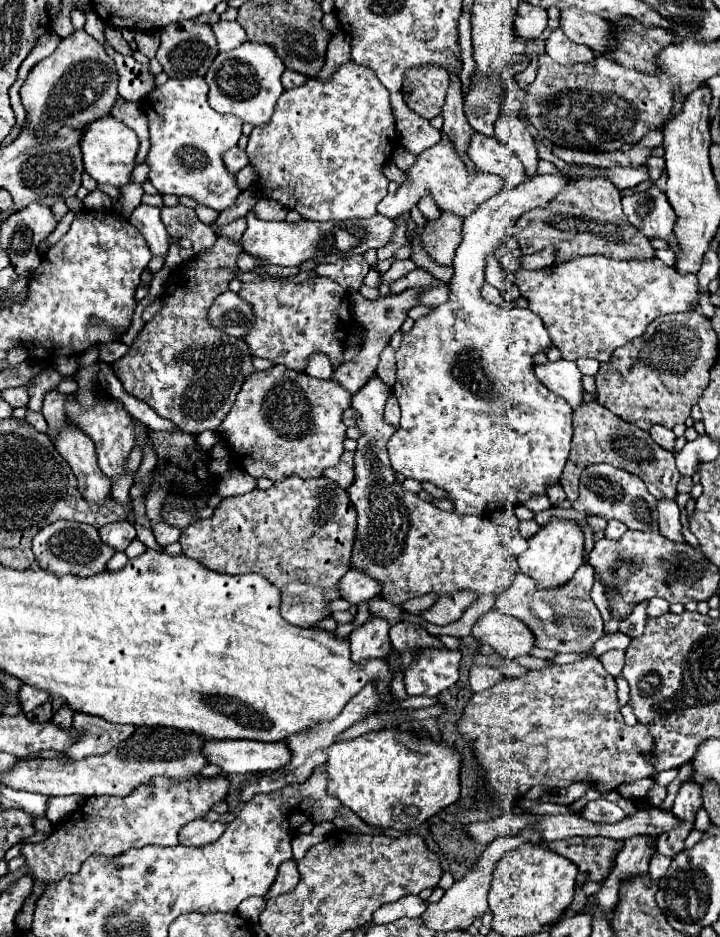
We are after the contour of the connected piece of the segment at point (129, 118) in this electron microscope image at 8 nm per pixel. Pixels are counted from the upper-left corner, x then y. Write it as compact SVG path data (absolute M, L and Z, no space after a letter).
M122 96L116 98L116 104L112 106L110 114L114 114L120 122L124 122L128 128L132 128L138 138L140 138L140 152L138 152L138 162L144 162L146 156L148 156L148 150L150 150L150 136L148 136L148 118L144 114L144 110L136 104L136 102L130 102Z

